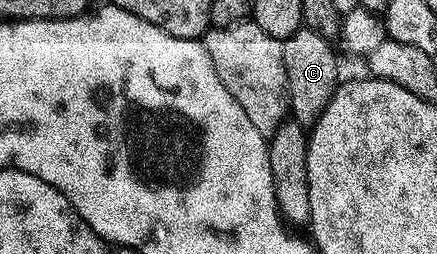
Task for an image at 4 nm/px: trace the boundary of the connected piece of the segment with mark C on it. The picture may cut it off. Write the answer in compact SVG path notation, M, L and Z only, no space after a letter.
M303 27L287 40L282 41L284 50L284 70L286 71L286 89L290 95L289 115L302 128L313 128L328 102L334 97L340 83L338 77L338 60L334 57L335 45L331 41Z

